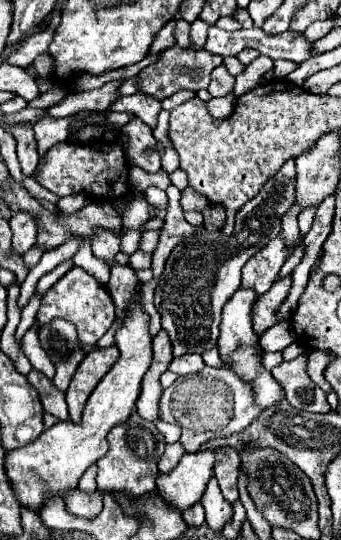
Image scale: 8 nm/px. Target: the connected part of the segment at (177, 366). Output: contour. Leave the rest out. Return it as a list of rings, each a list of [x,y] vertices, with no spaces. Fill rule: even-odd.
[[[186,354],[182,358],[174,358],[170,364],[170,370],[186,377],[186,374],[200,372],[204,368],[205,362],[200,354]]]

